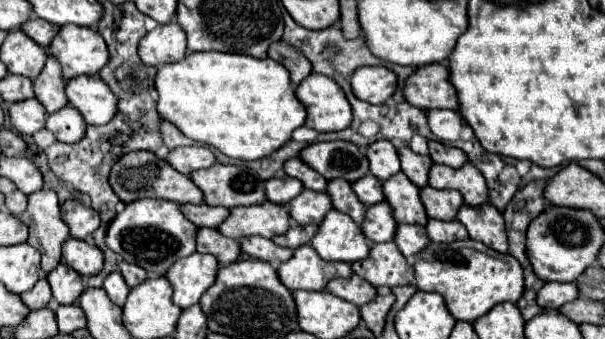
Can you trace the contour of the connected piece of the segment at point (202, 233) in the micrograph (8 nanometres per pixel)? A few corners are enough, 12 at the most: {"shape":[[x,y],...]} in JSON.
{"shape":[[211,228],[197,230],[197,252],[211,254],[219,266],[231,264],[241,250],[237,240]]}

